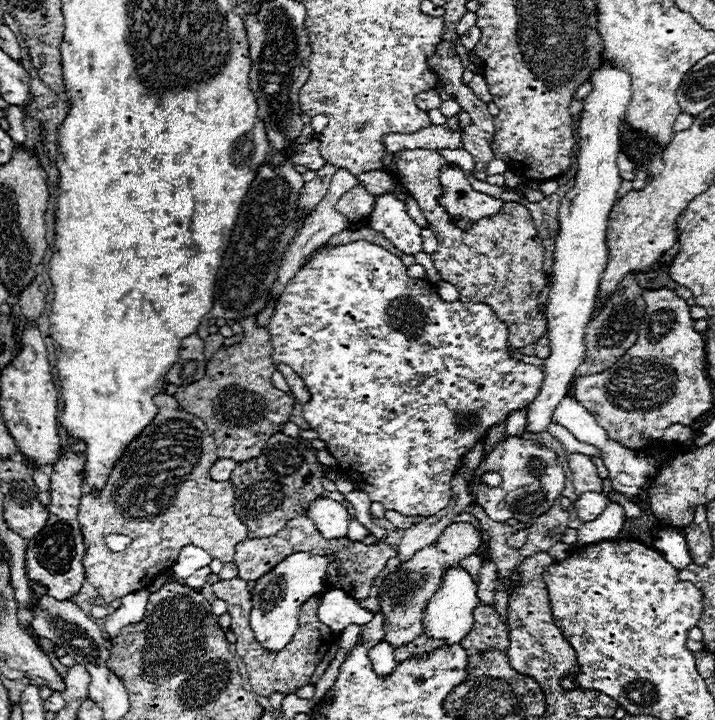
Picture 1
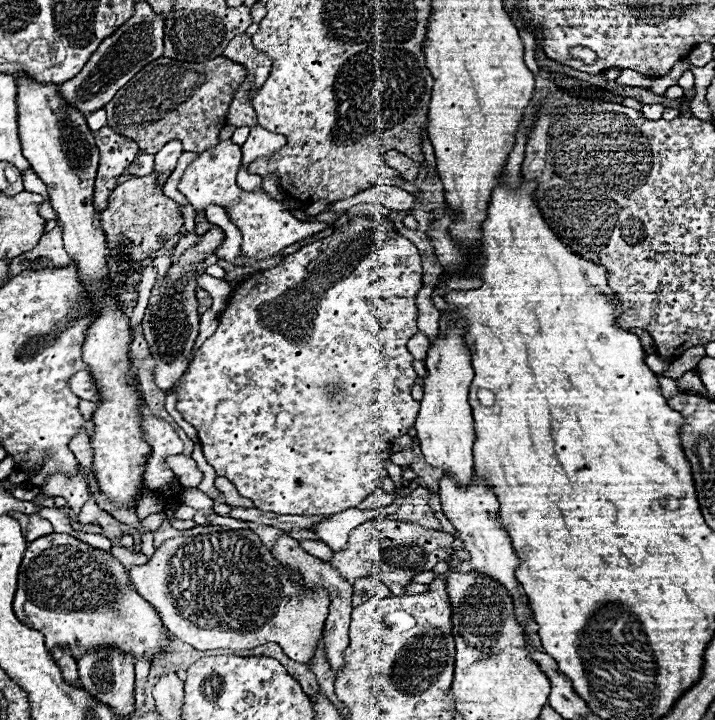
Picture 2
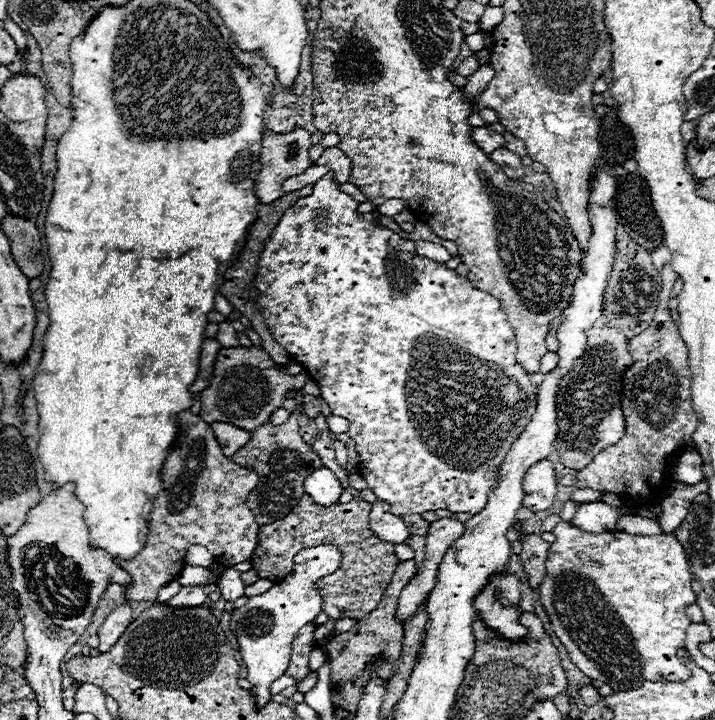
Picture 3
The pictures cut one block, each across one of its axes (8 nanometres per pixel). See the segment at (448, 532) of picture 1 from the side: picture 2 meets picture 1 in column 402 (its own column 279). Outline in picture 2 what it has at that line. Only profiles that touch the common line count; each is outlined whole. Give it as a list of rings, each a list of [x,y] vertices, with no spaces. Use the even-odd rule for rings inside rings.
[[[212,524],[184,530],[180,536],[166,540],[146,564],[132,566],[130,578],[140,596],[156,608],[170,636],[176,636],[196,650],[240,650],[278,642],[286,656],[308,666],[312,664],[316,642],[322,636],[330,604],[324,588],[312,590],[292,582],[286,568],[270,554],[254,530],[230,530]]]

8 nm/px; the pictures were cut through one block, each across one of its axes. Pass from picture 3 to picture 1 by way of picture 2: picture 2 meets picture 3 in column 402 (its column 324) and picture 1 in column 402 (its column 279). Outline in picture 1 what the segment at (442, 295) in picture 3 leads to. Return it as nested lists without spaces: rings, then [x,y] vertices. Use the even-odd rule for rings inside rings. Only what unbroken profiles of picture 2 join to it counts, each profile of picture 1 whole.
[[[366,240],[316,252],[314,258],[300,268],[300,272],[280,294],[268,330],[272,336],[272,358],[276,364],[288,364],[304,380],[304,386],[310,392],[310,400],[302,404],[302,418],[308,422],[310,430],[314,430],[318,438],[326,442],[326,450],[338,460],[338,468],[356,484],[358,490],[366,492],[372,502],[384,504],[386,510],[396,510],[404,516],[432,516],[446,508],[452,496],[450,480],[460,464],[460,458],[478,442],[478,438],[488,432],[490,426],[504,422],[512,410],[528,406],[536,398],[544,380],[544,372],[540,368],[516,362],[508,356],[508,326],[494,316],[492,308],[480,302],[444,302],[434,284],[410,278],[398,256]]]

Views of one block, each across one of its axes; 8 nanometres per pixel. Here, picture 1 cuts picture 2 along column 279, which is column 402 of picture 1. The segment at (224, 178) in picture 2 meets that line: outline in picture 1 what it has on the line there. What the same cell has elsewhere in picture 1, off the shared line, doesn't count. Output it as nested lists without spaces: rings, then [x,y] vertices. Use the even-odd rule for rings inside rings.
[[[392,192],[374,196],[374,210],[364,220],[372,230],[388,238],[404,254],[422,252],[420,226],[406,214],[406,204],[398,200]]]

